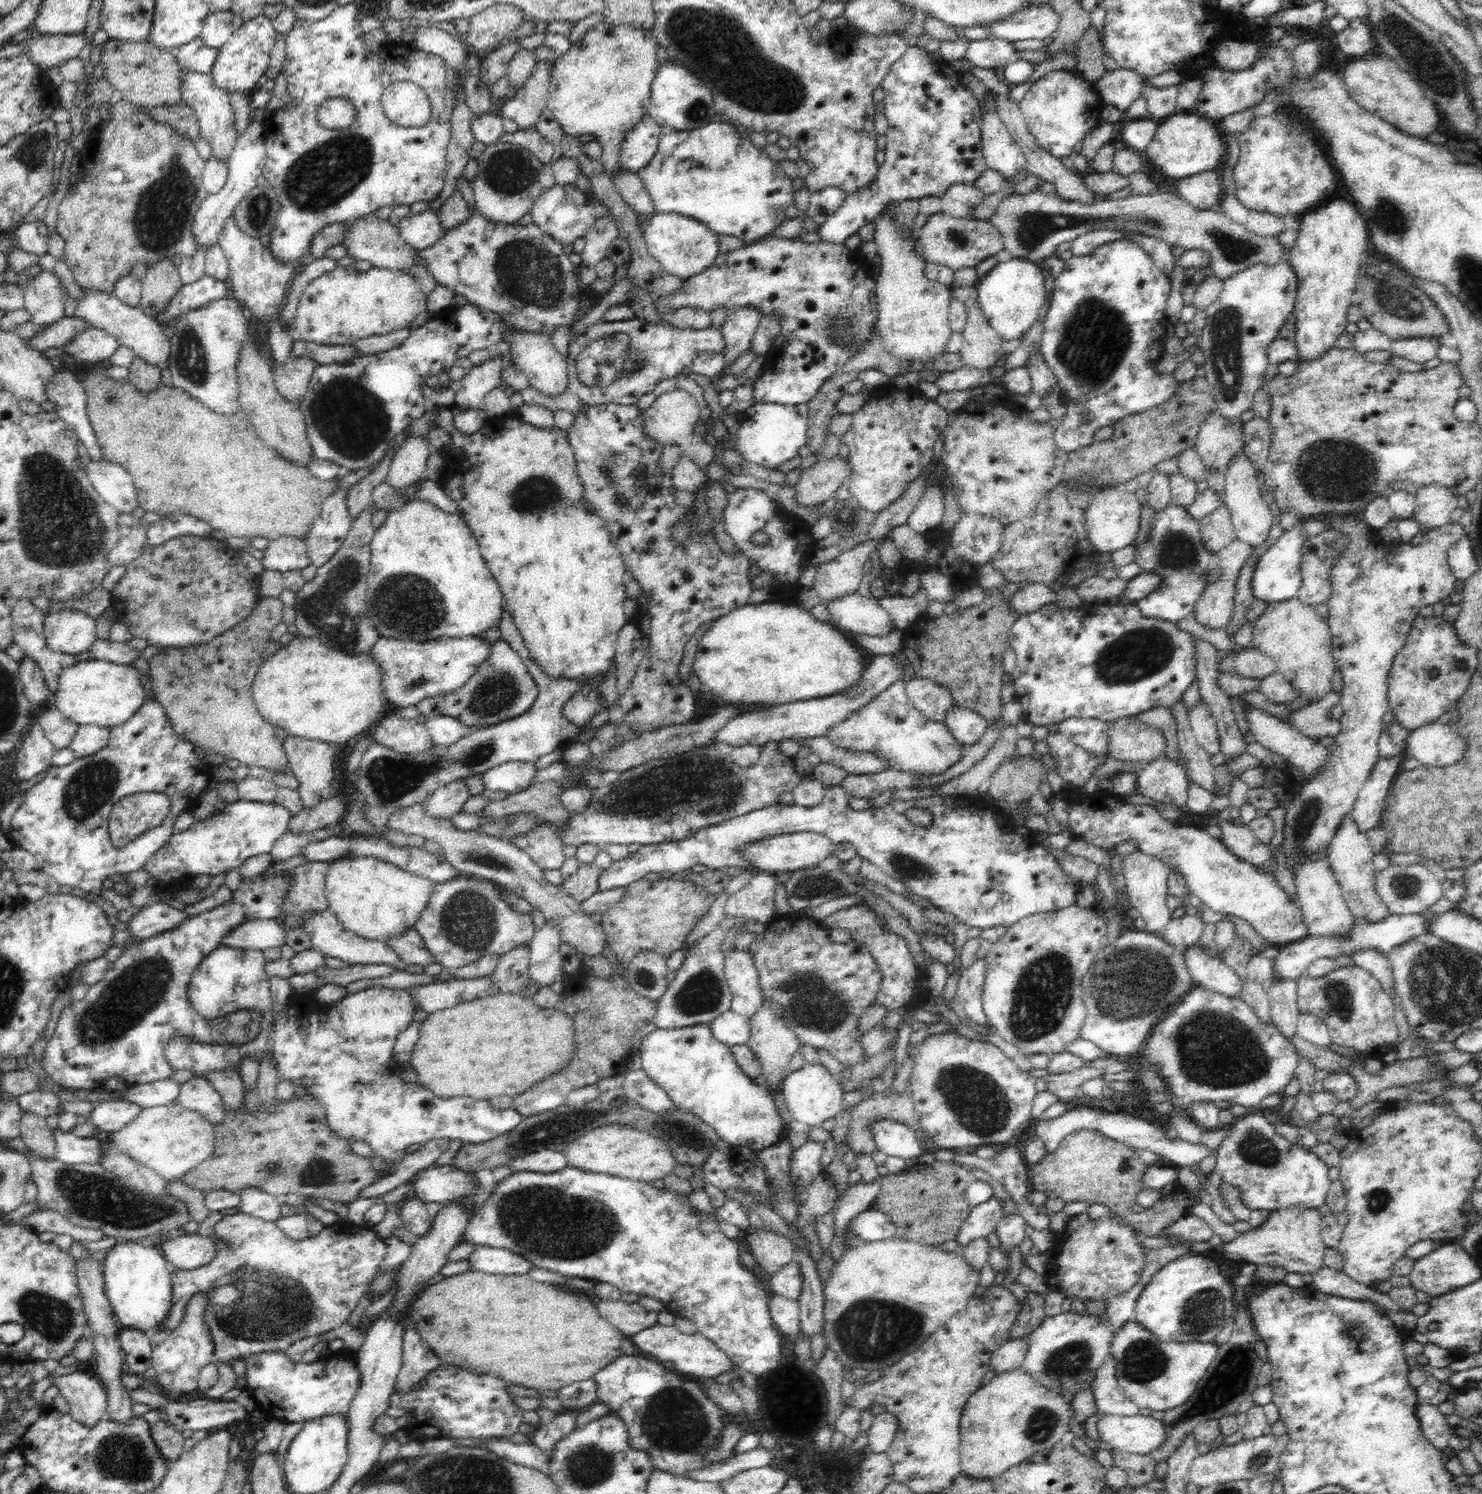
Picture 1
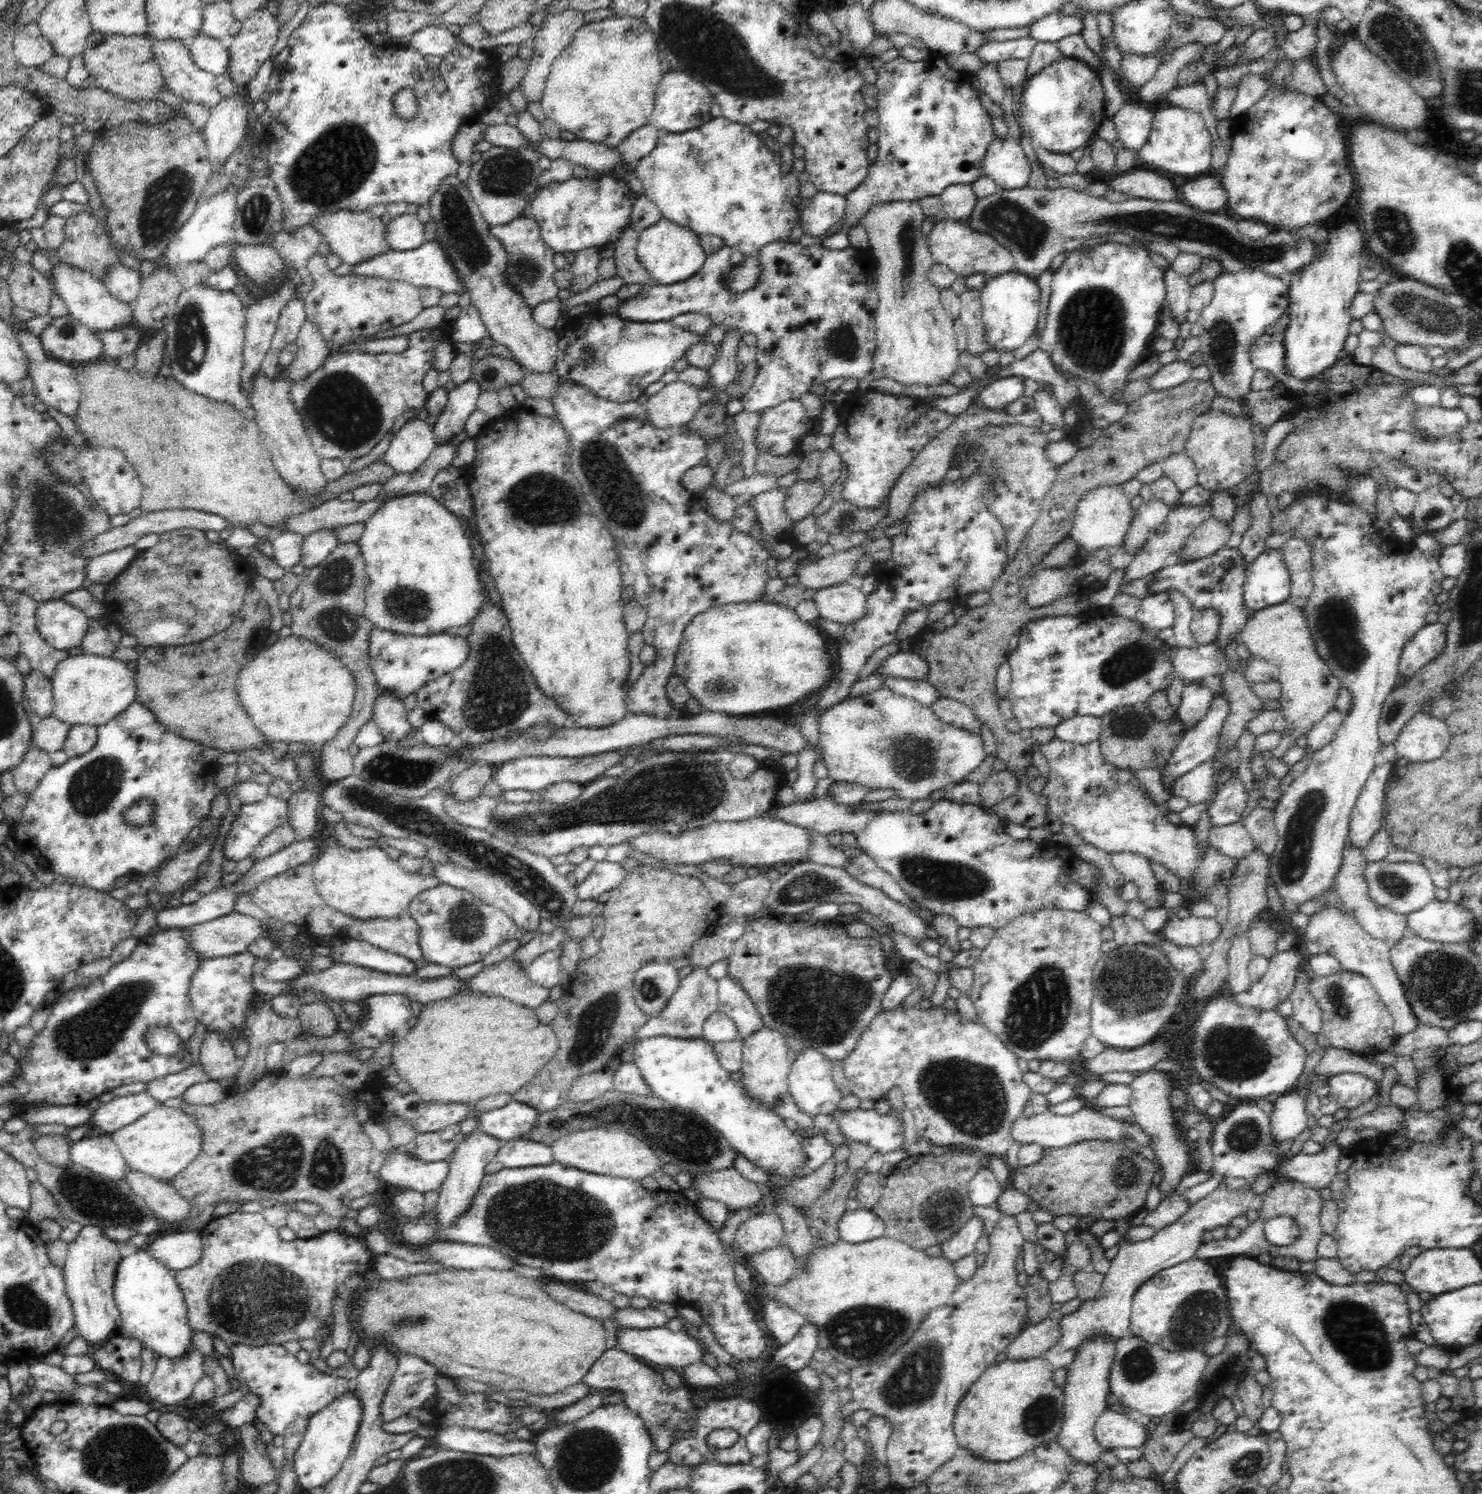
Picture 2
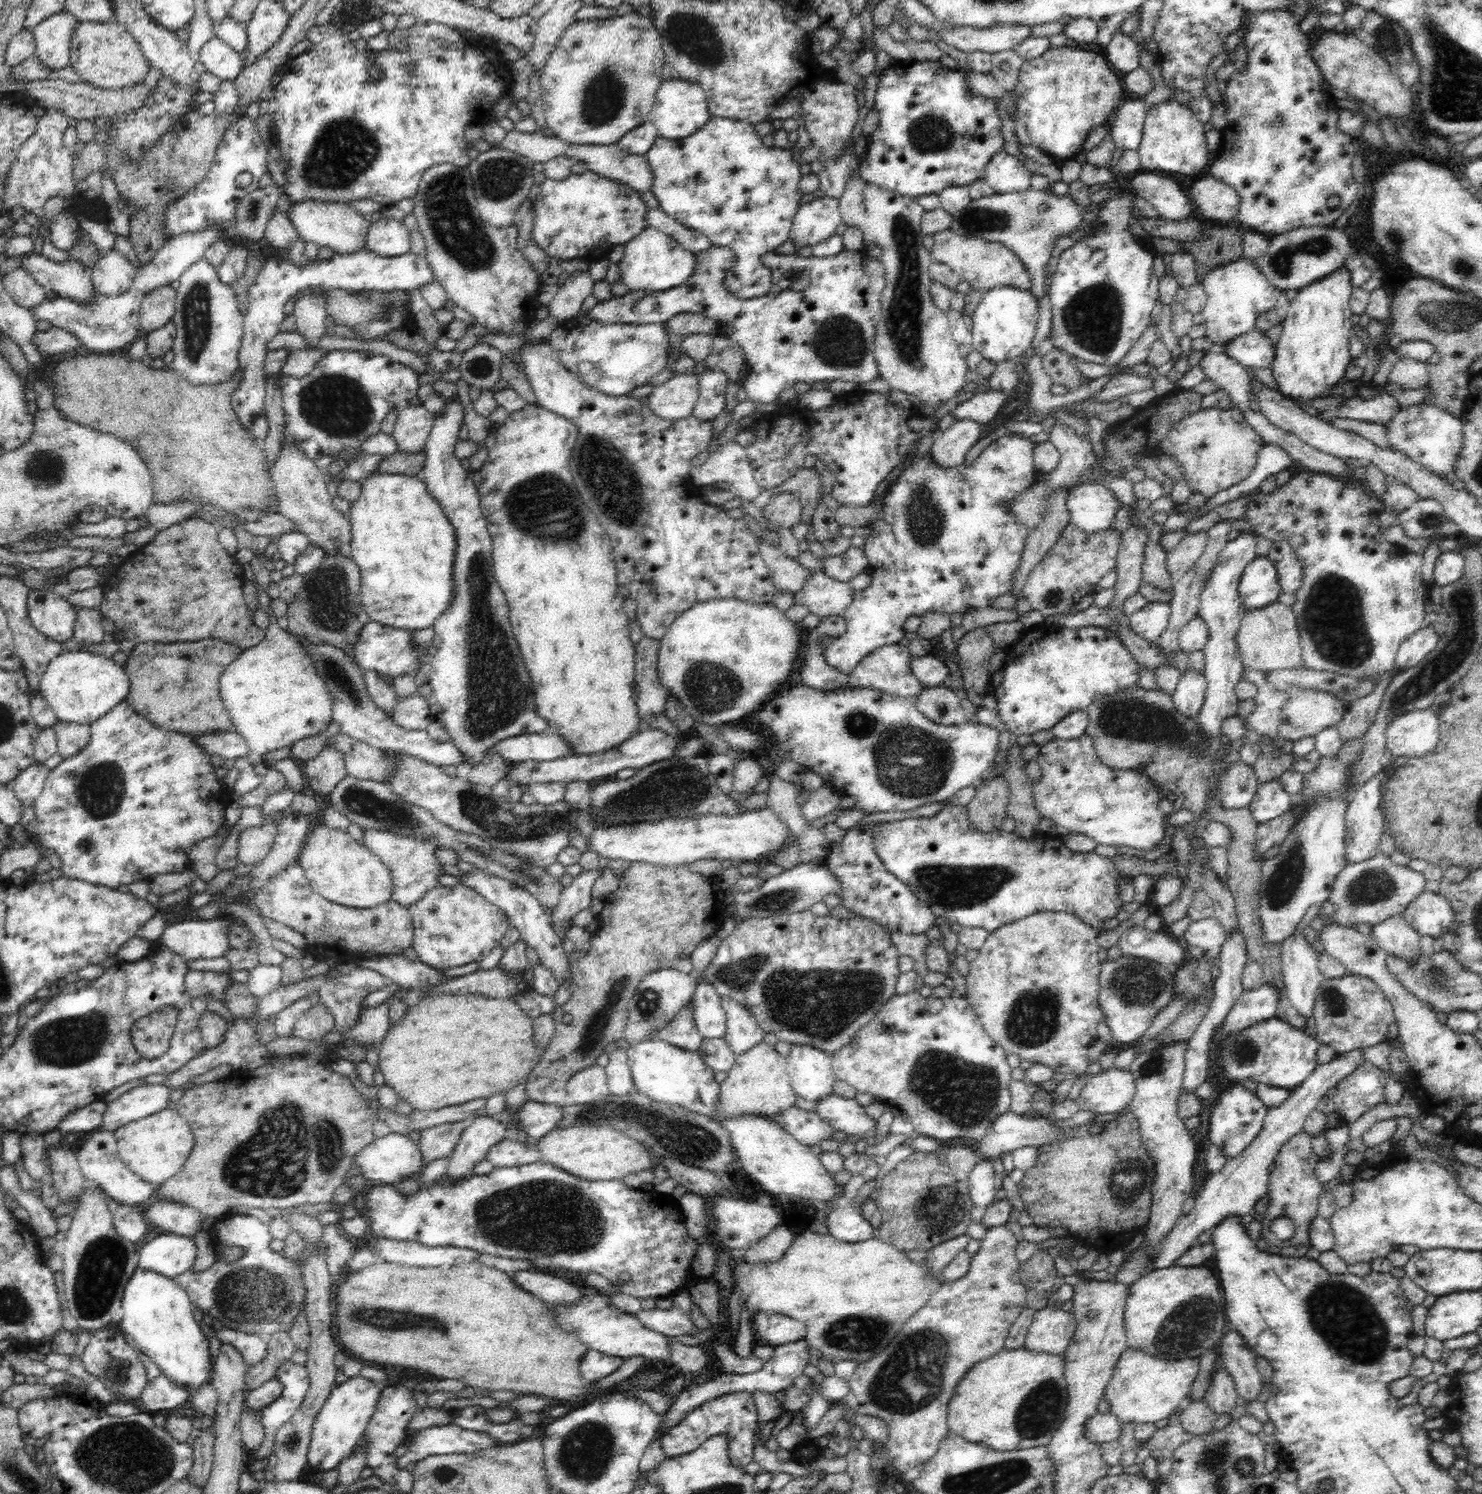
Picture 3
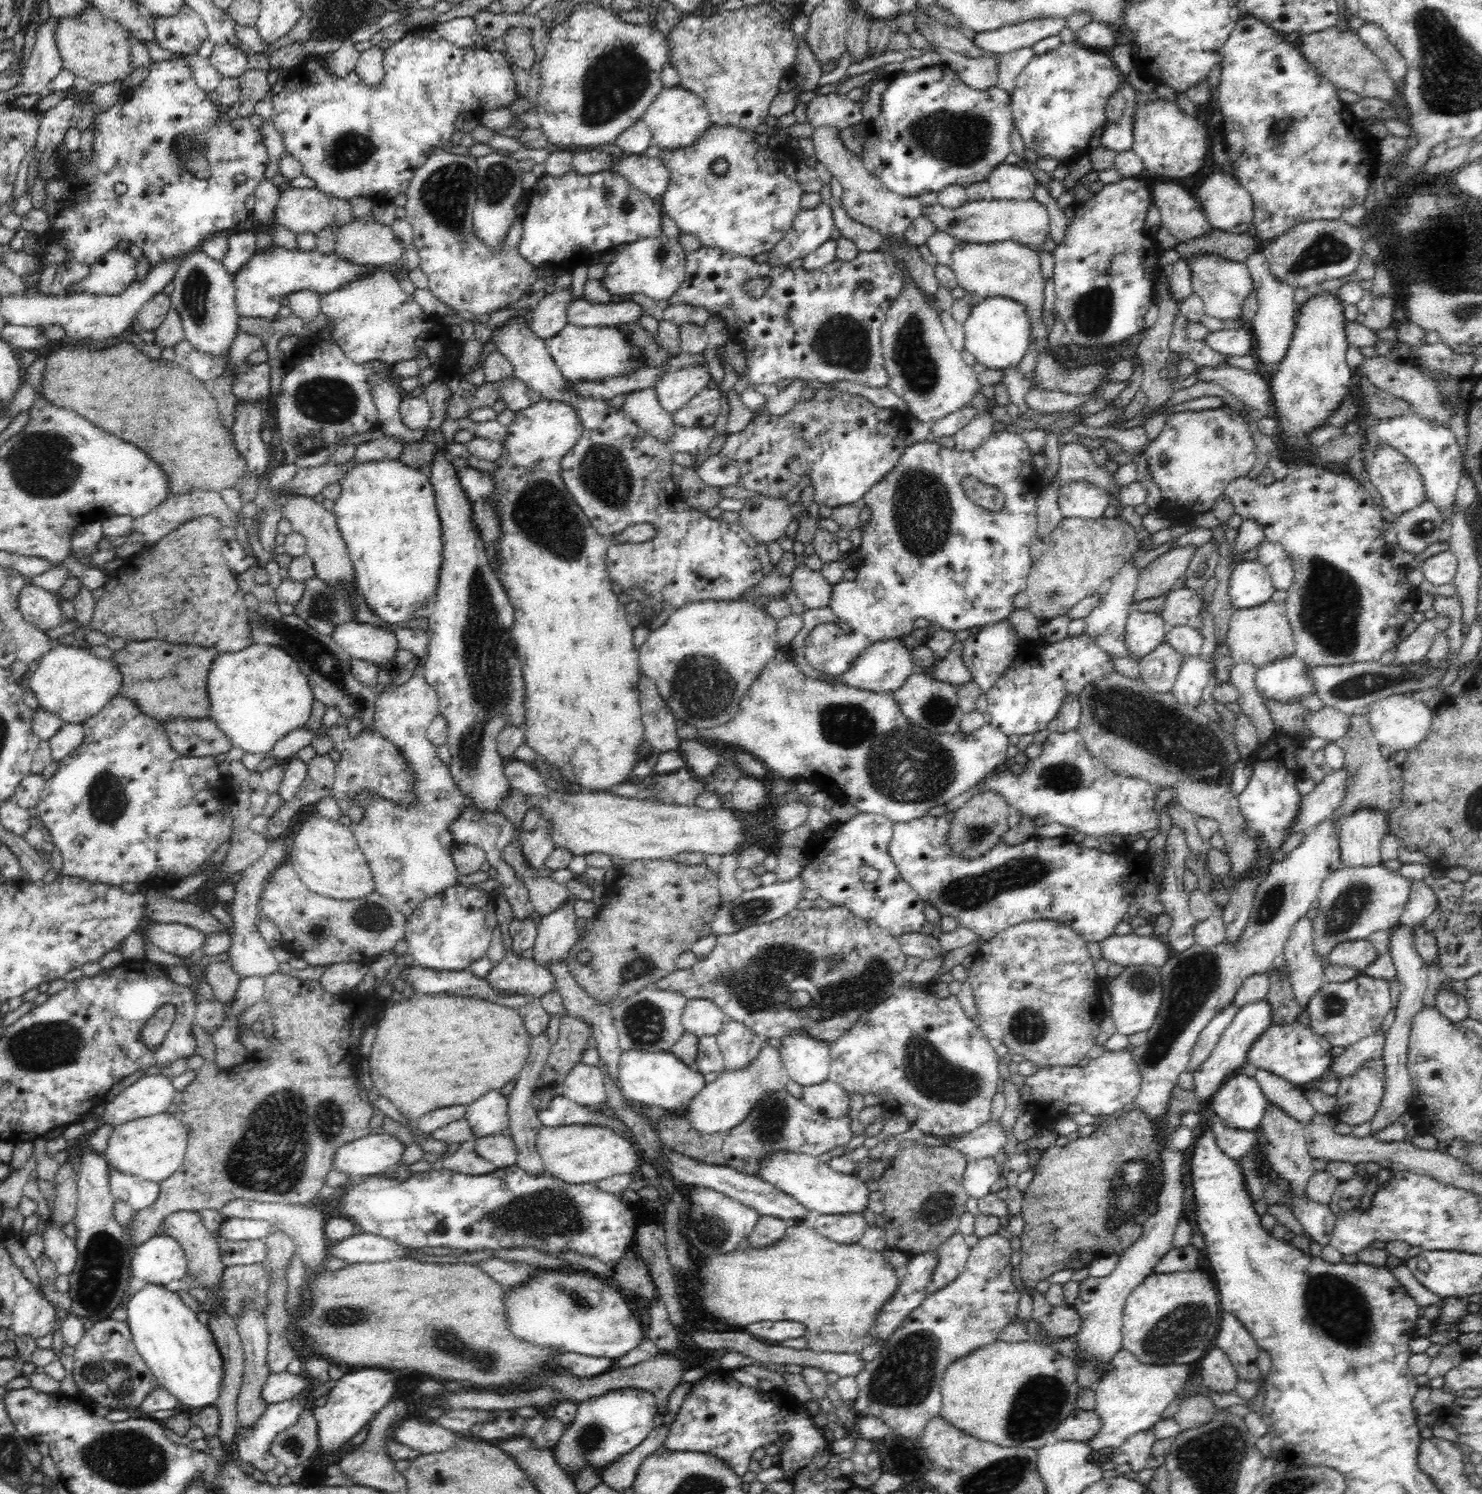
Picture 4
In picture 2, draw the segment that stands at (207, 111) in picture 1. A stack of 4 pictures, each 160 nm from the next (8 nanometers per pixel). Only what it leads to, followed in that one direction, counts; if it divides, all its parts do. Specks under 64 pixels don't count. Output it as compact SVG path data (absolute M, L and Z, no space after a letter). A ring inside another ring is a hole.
M149 32L146 33L145 37L149 38L153 43L152 49L154 49L156 61L160 63L165 86L168 90L188 102L200 102L200 104L210 109L222 100L223 96L218 91L221 78L212 73L204 72L204 70L196 66L196 63L192 60L188 43L178 40L156 40Z

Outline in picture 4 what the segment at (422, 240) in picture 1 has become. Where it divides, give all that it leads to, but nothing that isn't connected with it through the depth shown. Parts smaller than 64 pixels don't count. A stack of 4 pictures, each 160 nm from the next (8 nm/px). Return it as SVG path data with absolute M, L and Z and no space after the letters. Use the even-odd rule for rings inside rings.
M355 218L352 222L338 226L334 229L336 236L336 249L334 254L353 264L366 266L395 266L404 255L405 249L396 239L391 225L382 225L372 218Z

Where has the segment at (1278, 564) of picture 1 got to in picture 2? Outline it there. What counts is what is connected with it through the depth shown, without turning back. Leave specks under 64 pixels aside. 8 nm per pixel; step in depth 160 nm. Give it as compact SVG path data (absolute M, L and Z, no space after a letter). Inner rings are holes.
M1266 549L1246 567L1243 597L1248 610L1257 611L1286 601L1290 596L1290 571L1280 549Z

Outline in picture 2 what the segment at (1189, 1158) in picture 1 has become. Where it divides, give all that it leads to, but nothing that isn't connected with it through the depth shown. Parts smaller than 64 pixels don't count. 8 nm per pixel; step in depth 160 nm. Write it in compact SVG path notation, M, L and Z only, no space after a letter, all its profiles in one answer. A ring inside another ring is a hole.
M1084 1106L1070 1116L1058 1116L1046 1110L1042 1114L1018 1118L1012 1124L1012 1139L1014 1139L1015 1143L1021 1144L1020 1146L1036 1143L1044 1148L1062 1148L1083 1140L1104 1139L1118 1142L1124 1140L1124 1138L1131 1138L1138 1145L1150 1147L1151 1136L1144 1133L1142 1127L1136 1121L1126 1123L1126 1121L1114 1119L1096 1111L1092 1106Z

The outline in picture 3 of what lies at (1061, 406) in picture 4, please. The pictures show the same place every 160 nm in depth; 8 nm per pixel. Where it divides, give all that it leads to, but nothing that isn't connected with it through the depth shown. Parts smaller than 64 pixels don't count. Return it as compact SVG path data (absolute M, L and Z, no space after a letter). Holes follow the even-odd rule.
M1124 373L1114 377L1102 391L1091 395L1086 401L1110 402L1118 397L1146 391L1153 388L1153 380L1149 376L1136 376L1135 374Z

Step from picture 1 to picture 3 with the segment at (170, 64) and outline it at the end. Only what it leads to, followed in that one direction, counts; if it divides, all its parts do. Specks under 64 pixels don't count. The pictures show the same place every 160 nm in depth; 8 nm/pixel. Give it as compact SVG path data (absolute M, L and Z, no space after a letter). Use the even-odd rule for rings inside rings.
M116 21L78 22L74 33L70 45L70 65L82 81L106 90L120 90L140 84L146 78L151 64L138 42Z

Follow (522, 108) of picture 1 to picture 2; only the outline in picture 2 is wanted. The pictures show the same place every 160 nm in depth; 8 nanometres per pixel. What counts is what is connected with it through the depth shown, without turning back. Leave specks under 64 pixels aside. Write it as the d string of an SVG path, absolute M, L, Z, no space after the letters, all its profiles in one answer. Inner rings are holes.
M573 8L546 16L544 22L542 22L541 29L531 39L530 44L534 49L534 54L527 59L528 66L519 86L521 92L523 92L525 102L528 102L527 104L530 104L530 102L540 103L540 98L542 98L542 92L546 88L546 80L548 80L555 58L558 58L564 51L564 48L568 47L574 33L584 24L584 13Z

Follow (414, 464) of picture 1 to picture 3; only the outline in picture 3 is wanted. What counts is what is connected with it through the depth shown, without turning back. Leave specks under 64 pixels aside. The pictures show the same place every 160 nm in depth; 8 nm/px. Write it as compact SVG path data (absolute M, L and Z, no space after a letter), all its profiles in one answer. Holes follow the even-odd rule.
M423 404L401 407L395 420L393 437L397 444L397 452L425 452L426 442L433 427L435 414Z

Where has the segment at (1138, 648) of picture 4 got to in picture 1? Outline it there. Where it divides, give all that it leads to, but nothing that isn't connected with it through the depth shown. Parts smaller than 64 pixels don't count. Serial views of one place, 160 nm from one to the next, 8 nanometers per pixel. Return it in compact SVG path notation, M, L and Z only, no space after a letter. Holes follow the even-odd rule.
M1168 503L1166 508L1154 513L1146 538L1135 548L1133 562L1138 564L1140 571L1161 576L1161 583L1148 596L1137 600L1136 606L1148 618L1173 623L1190 616L1207 587L1206 574L1211 572L1210 558L1212 552L1202 543L1199 522L1188 515L1186 507Z

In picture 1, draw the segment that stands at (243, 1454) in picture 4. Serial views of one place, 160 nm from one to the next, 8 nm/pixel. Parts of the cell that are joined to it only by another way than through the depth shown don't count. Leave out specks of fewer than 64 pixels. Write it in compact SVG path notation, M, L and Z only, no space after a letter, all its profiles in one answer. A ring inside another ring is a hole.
M345 1351L330 1352L312 1363L292 1362L285 1352L258 1352L244 1358L247 1386L256 1408L269 1419L284 1423L308 1422L320 1416L347 1416L350 1402L360 1388L360 1371L355 1355Z

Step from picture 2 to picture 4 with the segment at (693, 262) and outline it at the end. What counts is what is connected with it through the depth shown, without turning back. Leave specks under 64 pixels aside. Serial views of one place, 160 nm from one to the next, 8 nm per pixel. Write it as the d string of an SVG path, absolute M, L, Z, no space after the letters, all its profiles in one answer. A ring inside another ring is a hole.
M664 234L645 238L620 248L619 254L607 266L601 282L614 300L628 299L638 293L658 302L666 301L685 280L686 258L682 244Z

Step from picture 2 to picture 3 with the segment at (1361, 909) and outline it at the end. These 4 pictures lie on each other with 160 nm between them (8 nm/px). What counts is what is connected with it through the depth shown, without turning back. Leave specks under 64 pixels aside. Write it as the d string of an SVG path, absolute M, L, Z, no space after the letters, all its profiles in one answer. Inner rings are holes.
M1402 915L1392 916L1372 925L1371 936L1389 955L1415 963L1420 956L1421 934L1416 932Z

